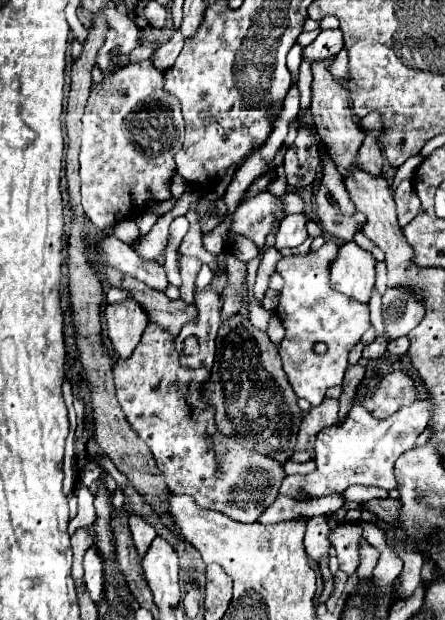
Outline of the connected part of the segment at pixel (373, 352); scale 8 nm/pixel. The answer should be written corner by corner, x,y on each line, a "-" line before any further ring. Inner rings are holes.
387,290
383,296
383,324
385,332
365,346
367,358
381,358
391,340
407,336
425,316
425,310
405,294
405,290

